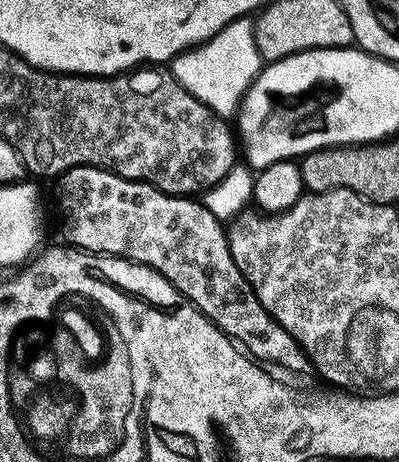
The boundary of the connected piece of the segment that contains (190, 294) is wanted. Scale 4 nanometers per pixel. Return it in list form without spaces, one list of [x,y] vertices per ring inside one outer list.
[[[74,168],[58,177],[54,181],[55,184],[55,204],[59,207],[59,220],[63,223],[63,236],[68,245],[72,248],[78,248],[80,252],[94,252],[96,256],[117,256],[120,260],[130,260],[133,264],[143,264],[146,268],[151,268],[154,272],[159,272],[173,285],[183,297],[191,304],[194,304],[205,318],[209,318],[216,324],[218,328],[231,340],[234,340],[238,347],[244,349],[248,356],[256,361],[262,362],[264,365],[270,366],[272,369],[284,368],[287,372],[303,372],[308,371],[309,361],[302,346],[293,338],[293,334],[289,334],[283,329],[276,320],[269,314],[269,310],[265,310],[265,306],[261,306],[261,302],[257,298],[257,294],[249,286],[247,279],[241,274],[241,270],[237,270],[237,262],[233,262],[233,254],[231,253],[231,241],[229,239],[228,229],[225,227],[224,221],[219,220],[212,214],[206,203],[198,204],[198,199],[184,198],[182,196],[170,196],[161,190],[157,190],[151,184],[143,184],[140,180],[126,180],[112,172],[106,172],[103,168]]]

